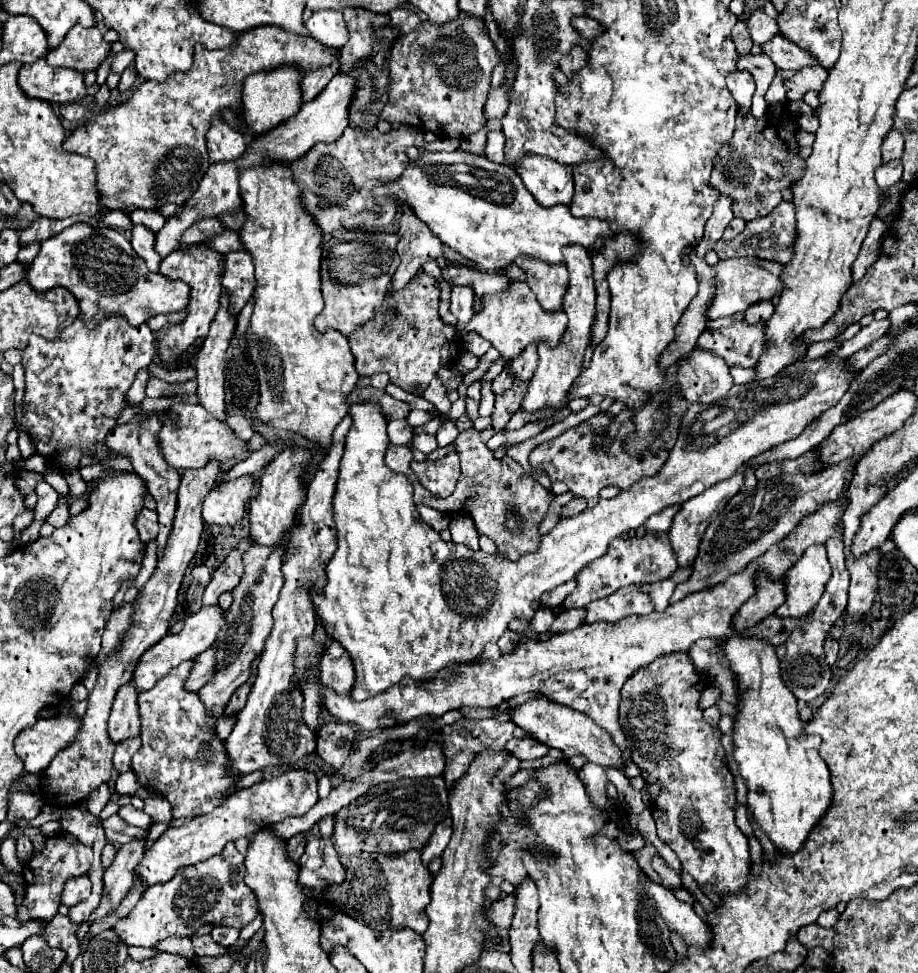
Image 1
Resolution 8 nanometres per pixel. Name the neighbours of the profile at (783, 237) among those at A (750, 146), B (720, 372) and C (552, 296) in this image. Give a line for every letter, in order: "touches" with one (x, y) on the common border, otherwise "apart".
A: touches (765, 215)
B: apart
C: apart

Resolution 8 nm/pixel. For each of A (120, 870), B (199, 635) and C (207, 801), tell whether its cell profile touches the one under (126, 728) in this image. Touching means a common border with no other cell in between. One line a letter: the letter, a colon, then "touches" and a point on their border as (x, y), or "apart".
A: apart
B: touches (134, 686)
C: touches (138, 714)

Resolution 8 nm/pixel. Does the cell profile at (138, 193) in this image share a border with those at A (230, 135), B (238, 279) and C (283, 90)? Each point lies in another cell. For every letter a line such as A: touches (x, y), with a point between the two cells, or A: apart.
A: touches (205, 138)
B: apart
C: touches (263, 71)

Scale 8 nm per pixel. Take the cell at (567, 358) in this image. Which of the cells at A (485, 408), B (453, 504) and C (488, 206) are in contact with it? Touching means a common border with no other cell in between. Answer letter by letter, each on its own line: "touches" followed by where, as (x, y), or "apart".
A: apart
B: touches (524, 396)
C: touches (575, 244)

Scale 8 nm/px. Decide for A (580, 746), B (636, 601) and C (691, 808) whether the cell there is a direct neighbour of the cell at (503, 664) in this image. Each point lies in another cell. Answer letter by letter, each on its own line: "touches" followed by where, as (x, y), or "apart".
A: touches (594, 723)
B: touches (618, 619)
C: touches (622, 688)

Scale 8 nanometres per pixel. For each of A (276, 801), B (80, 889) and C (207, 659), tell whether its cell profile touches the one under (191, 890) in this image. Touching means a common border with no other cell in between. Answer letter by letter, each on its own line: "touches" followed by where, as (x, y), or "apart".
A: touches (190, 866)
B: apart
C: apart

